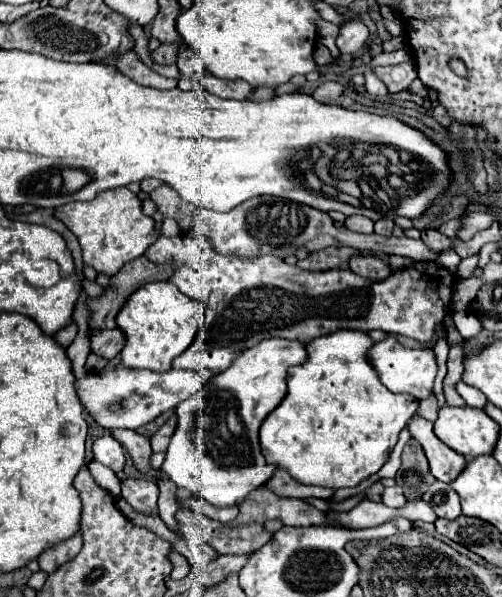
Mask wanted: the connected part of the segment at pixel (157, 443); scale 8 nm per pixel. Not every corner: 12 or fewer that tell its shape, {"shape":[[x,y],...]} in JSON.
{"shape":[[173,415],[157,433],[151,435],[151,449],[167,451],[169,439],[177,429]]}

